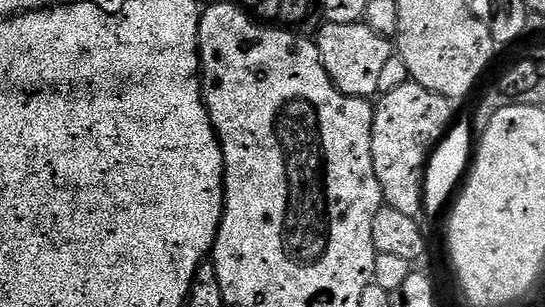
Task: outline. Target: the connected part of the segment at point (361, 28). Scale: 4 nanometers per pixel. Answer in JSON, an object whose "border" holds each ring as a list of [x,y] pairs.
{"border":[[[324,22],[321,27],[320,38],[315,39],[315,44],[320,49],[320,59],[330,80],[343,94],[371,99],[376,94],[378,79],[384,72],[386,60],[394,56],[393,43],[378,32],[374,32],[369,26],[365,26],[363,22],[354,24]]]}

